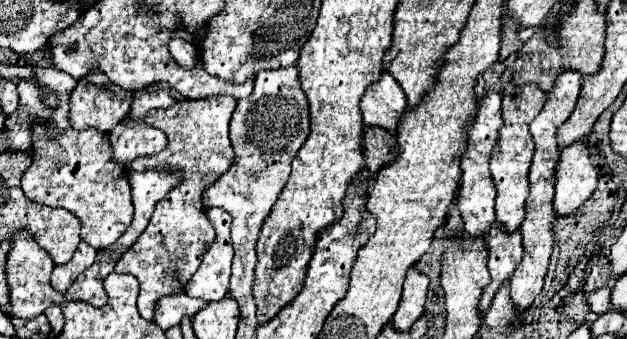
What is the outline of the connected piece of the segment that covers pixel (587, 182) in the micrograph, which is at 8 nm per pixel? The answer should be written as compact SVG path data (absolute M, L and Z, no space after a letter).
M582 139L560 153L554 177L554 213L556 217L568 217L596 189L598 177L588 157L588 139Z

